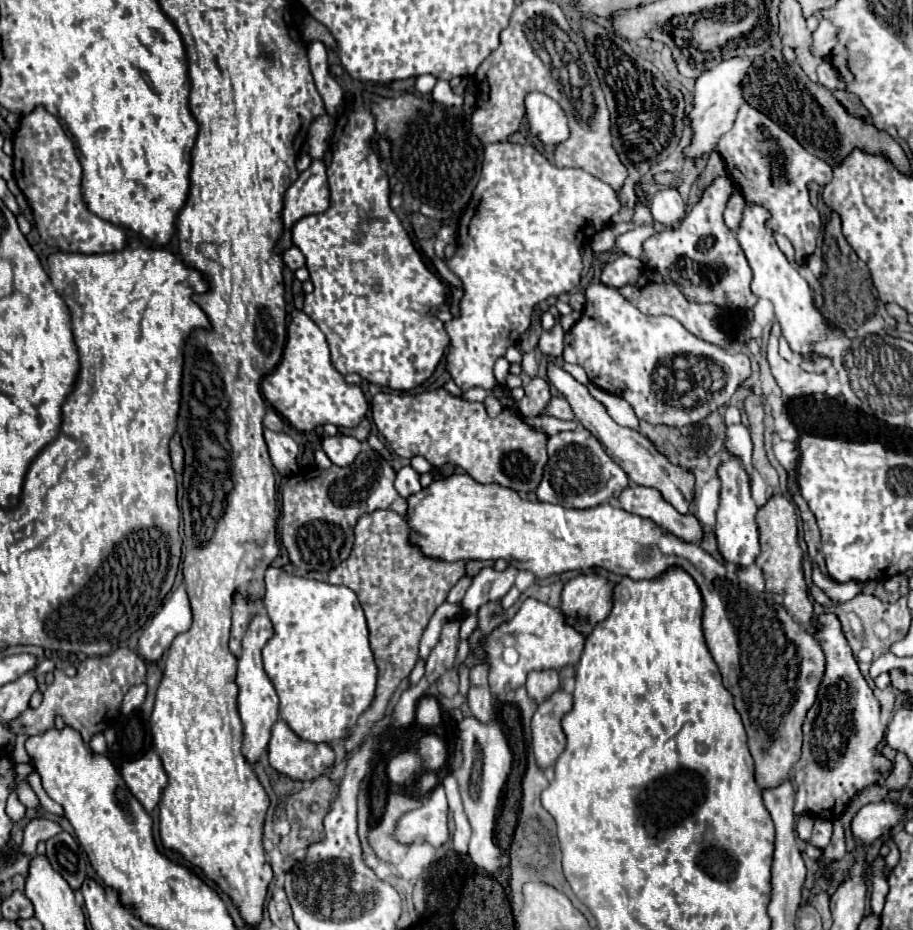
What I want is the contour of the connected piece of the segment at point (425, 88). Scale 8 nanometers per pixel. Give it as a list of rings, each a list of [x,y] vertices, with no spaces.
[[[430,74],[420,75],[420,77],[416,77],[416,85],[414,85],[414,87],[416,87],[416,89],[420,89],[422,93],[430,93],[430,91],[434,89],[436,81],[438,81],[438,79],[436,79],[434,75]]]

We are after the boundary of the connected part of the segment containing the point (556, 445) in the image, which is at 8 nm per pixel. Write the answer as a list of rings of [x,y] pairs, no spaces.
[[[584,427],[554,435],[548,445],[548,457],[550,459],[544,469],[542,483],[536,489],[538,501],[556,503],[568,509],[588,509],[616,497],[630,485],[622,467],[604,453],[598,439]]]

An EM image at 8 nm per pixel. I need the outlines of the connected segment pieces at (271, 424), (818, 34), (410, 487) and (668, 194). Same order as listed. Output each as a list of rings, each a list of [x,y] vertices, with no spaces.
[[[272,409],[266,411],[266,417],[264,417],[262,423],[264,423],[266,429],[272,429],[272,431],[282,431],[282,429],[284,429],[284,421],[282,421],[282,417],[280,417],[276,411],[272,411]]]
[[[822,19],[818,29],[812,33],[810,53],[814,53],[816,57],[826,57],[826,55],[830,55],[834,45],[836,45],[836,29],[830,21]]]
[[[402,467],[396,473],[396,489],[404,499],[408,499],[410,495],[414,495],[422,489],[420,487],[420,475],[412,467]]]
[[[660,189],[652,199],[650,213],[656,223],[668,229],[678,229],[682,217],[686,215],[686,205],[676,189]]]

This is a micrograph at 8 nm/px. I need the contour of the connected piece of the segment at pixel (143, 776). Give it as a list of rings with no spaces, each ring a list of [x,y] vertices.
[[[148,751],[144,757],[122,765],[122,779],[126,781],[130,793],[142,803],[150,813],[168,785],[168,777],[162,769],[162,761],[154,751]]]

